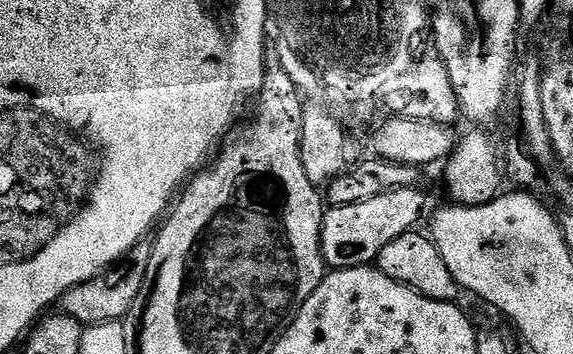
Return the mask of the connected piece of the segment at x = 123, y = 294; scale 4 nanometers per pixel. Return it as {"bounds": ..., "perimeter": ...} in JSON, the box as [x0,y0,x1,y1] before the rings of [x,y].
{"bounds":[60,242,150,326],"perimeter":[[[143,242],[135,246],[117,266],[101,276],[94,276],[88,282],[77,284],[70,288],[60,301],[61,315],[74,318],[83,326],[91,324],[116,324],[125,321],[127,314],[132,310],[136,298],[140,298],[142,287],[148,274],[150,261],[149,243]]]}

